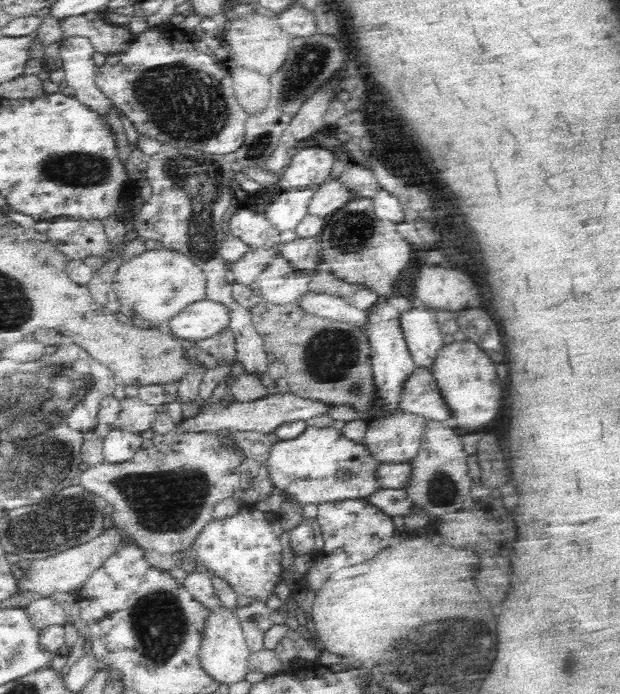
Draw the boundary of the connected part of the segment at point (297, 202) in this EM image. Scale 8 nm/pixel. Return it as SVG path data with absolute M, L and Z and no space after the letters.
M316 188L284 192L274 202L263 206L260 213L274 227L278 236L288 232L288 230L295 231L298 224L305 218L305 206L314 189Z

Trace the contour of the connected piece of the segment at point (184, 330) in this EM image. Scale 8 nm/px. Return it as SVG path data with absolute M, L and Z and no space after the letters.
M204 297L186 307L174 320L170 320L176 338L199 341L218 336L229 328L232 320L232 307L220 301L208 300Z

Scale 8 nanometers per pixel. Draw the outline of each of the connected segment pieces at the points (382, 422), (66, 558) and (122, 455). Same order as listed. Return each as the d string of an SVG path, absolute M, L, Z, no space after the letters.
M396 410L367 422L362 442L372 460L382 464L407 461L418 452L423 416Z
M107 525L104 532L90 542L52 553L40 559L29 560L30 564L28 564L26 572L16 580L16 592L13 596L38 594L38 596L49 598L57 592L76 593L84 585L84 582L89 580L94 570L100 568L104 560L112 554L113 548L122 539L126 538L117 530L117 527Z
M114 428L102 439L104 460L108 463L121 463L131 459L143 443L141 433Z

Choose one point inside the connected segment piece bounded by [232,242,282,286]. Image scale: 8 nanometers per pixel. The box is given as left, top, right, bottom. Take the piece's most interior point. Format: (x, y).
(246, 269)

